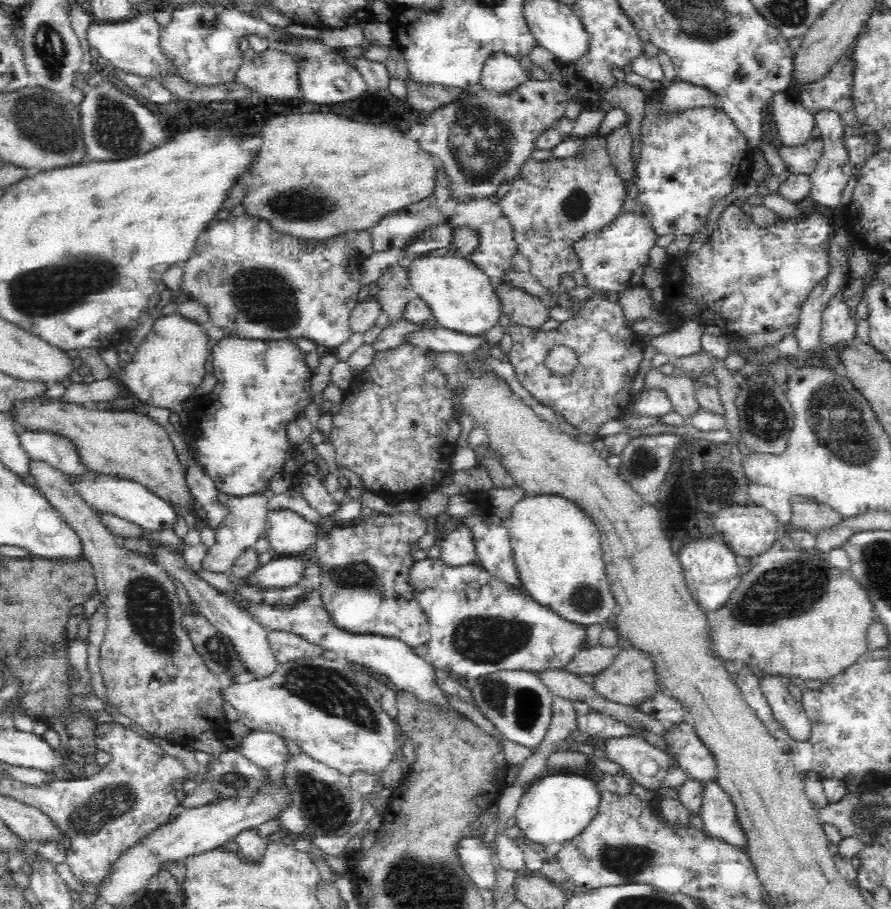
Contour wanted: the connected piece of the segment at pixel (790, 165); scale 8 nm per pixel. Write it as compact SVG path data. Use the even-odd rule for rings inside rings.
M811 138L804 144L796 146L782 144L778 148L778 156L790 175L810 175L815 170L822 153L823 144L820 138Z

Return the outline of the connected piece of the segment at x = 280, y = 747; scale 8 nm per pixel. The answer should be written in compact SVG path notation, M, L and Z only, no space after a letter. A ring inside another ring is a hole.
M268 732L250 733L242 740L239 749L261 769L272 768L276 764L288 765L293 756L286 746L286 739Z

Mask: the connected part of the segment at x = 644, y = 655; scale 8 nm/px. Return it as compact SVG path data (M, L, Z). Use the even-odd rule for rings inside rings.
M625 644L624 650L620 650L616 656L616 661L605 672L595 676L593 686L596 692L613 702L636 707L640 707L640 704L666 690L661 684L661 672L657 660L649 652Z

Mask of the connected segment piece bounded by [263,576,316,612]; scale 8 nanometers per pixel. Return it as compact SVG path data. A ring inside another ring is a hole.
M302 576L294 585L290 585L286 588L278 588L278 590L274 588L274 590L264 592L264 603L280 612L290 612L290 610L294 610L298 604L308 602L315 589L312 580Z

